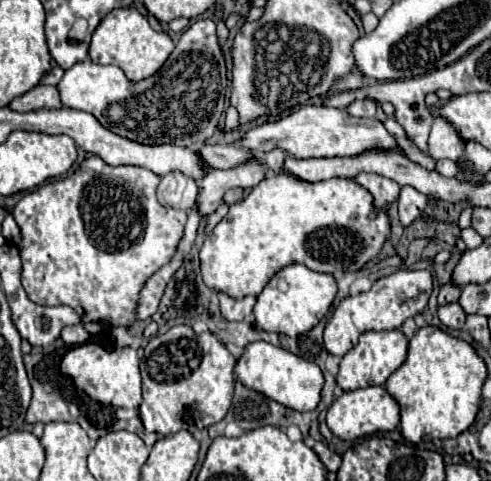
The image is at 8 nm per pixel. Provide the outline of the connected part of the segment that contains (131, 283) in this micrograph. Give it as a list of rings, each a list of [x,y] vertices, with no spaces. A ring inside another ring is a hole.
[[[85,166],[63,180],[49,182],[27,192],[13,208],[21,228],[19,256],[23,260],[21,282],[27,296],[41,306],[71,306],[83,322],[109,320],[113,326],[129,326],[135,320],[139,290],[147,278],[171,260],[187,222],[185,210],[173,210],[157,200],[159,176],[139,166]]]

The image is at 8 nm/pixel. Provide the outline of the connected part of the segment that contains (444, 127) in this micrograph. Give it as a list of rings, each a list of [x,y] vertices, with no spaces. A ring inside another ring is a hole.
[[[435,118],[431,136],[429,136],[429,154],[439,160],[439,158],[449,158],[457,160],[465,150],[465,144],[455,136],[455,130],[445,122]]]

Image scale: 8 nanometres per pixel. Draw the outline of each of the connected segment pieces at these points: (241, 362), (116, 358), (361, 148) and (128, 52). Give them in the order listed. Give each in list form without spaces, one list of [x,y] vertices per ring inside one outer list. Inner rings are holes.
[[[251,342],[247,344],[243,356],[235,364],[237,378],[251,390],[265,394],[267,398],[289,406],[297,412],[311,412],[321,402],[321,390],[325,384],[323,372],[315,362],[307,362],[279,346],[269,342]]]
[[[86,342],[65,354],[65,358],[61,360],[61,370],[73,378],[77,388],[87,392],[89,398],[101,404],[111,404],[115,408],[139,408],[142,402],[142,378],[135,348],[116,347],[113,352],[107,352],[99,344]]]
[[[301,106],[291,114],[255,126],[243,134],[239,144],[255,154],[265,154],[275,148],[281,148],[293,158],[333,158],[333,156],[357,156],[371,148],[381,150],[399,150],[395,138],[385,130],[385,126],[375,118],[355,118],[339,108],[323,106]]]
[[[121,8],[109,12],[101,20],[101,26],[97,26],[97,30],[93,32],[89,58],[95,64],[115,64],[125,72],[131,82],[139,82],[143,78],[153,76],[165,64],[173,48],[175,44],[171,42],[171,38],[165,32],[155,32],[145,16],[141,16],[133,8]]]

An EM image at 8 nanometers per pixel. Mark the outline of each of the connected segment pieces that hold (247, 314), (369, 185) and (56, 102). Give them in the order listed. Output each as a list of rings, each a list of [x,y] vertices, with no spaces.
[[[219,294],[219,304],[221,304],[221,314],[225,320],[249,320],[253,314],[253,306],[255,306],[257,298],[255,296],[247,296],[241,300],[233,300],[227,294]]]
[[[359,174],[355,182],[369,190],[369,194],[373,196],[373,208],[377,210],[387,212],[389,206],[399,200],[399,184],[395,180],[389,180],[379,174]]]
[[[39,84],[33,90],[25,92],[23,96],[17,96],[11,104],[11,110],[15,112],[29,112],[29,110],[41,110],[41,108],[61,108],[59,94],[55,92],[55,86]]]

